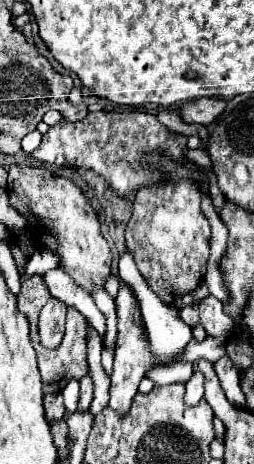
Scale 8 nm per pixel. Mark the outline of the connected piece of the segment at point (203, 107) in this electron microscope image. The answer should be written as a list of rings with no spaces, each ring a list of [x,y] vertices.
[[[204,97],[204,99],[196,99],[196,101],[186,101],[180,107],[180,113],[182,113],[184,123],[208,125],[222,113],[224,107],[226,107],[226,103],[222,99]]]

